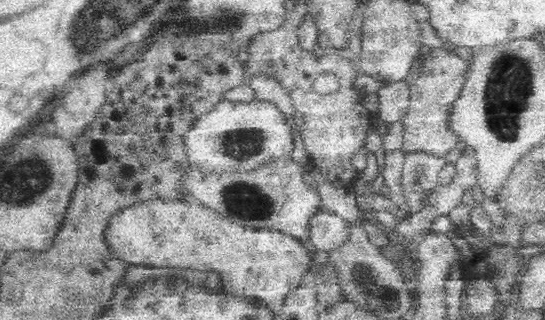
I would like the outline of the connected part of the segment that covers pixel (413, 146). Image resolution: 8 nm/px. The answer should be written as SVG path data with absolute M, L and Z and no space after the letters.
M445 47L432 49L423 62L418 78L411 84L409 104L406 108L404 136L401 148L404 152L424 151L434 156L445 156L452 149L461 146L459 138L451 129L448 117L449 109L458 100L466 82L466 73L470 60L463 60L452 49Z

